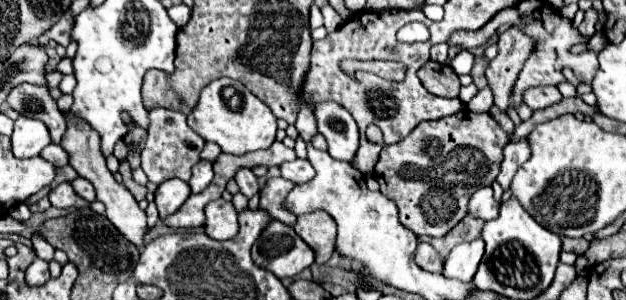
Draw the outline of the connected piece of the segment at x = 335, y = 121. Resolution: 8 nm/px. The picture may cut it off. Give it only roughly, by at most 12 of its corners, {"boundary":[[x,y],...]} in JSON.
{"boundary":[[337,102],[313,108],[327,152],[353,160],[359,130],[353,116]]}

